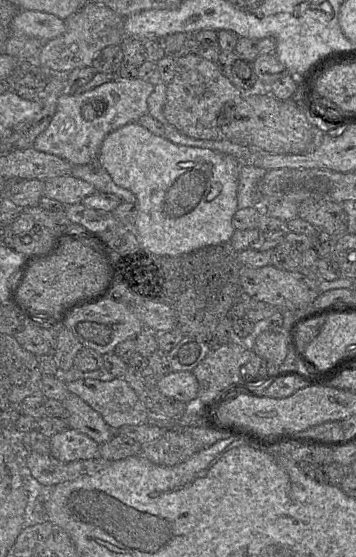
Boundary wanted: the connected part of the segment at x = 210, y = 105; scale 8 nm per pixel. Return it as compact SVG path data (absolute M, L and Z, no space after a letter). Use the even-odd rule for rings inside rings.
M192 53L175 59L175 75L166 86L166 102L163 114L169 124L183 135L194 139L221 140L225 138L218 127L218 114L227 102L241 98L242 92L230 82L215 62Z

